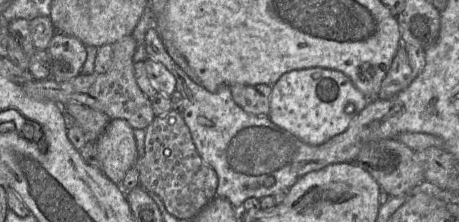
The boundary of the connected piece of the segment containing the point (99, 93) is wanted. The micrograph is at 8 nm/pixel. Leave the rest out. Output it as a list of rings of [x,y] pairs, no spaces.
[[[128,35],[112,44],[113,59],[105,73],[79,74],[67,81],[56,81],[52,77],[45,80],[27,81],[21,84],[27,95],[36,100],[50,100],[58,104],[77,102],[100,111],[112,119],[126,120],[134,129],[146,129],[155,118],[151,100],[139,88],[134,74],[133,56],[136,40]]]

